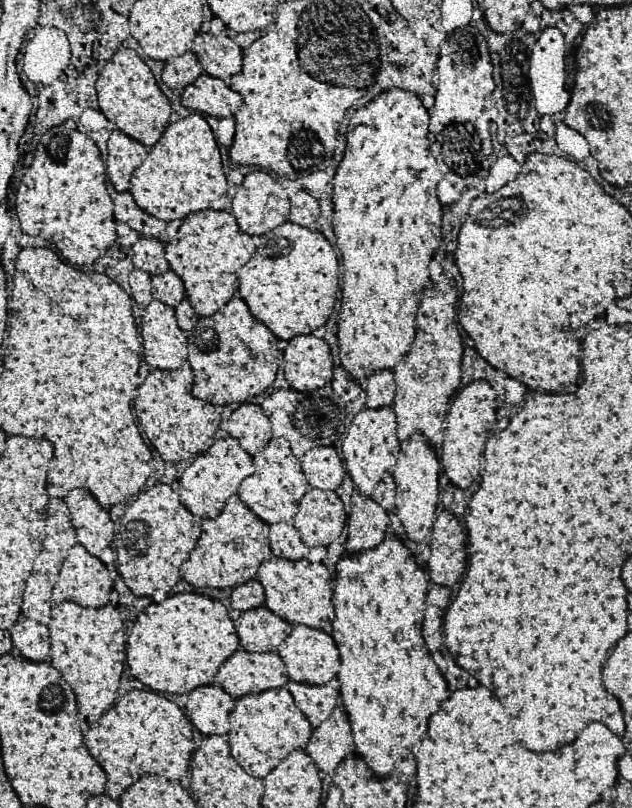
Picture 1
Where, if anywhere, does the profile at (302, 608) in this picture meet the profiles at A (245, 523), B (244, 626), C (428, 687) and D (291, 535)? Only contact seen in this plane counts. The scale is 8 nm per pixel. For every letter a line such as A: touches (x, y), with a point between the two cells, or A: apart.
A: touches (260, 564)
B: touches (277, 616)
C: touches (330, 596)
D: touches (288, 560)

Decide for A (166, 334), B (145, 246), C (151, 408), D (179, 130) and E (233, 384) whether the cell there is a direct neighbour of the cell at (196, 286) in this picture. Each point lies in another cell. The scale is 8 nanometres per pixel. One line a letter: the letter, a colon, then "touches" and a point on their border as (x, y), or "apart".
A: apart
B: touches (165, 258)
C: apart
D: touches (196, 212)
E: touches (219, 310)

